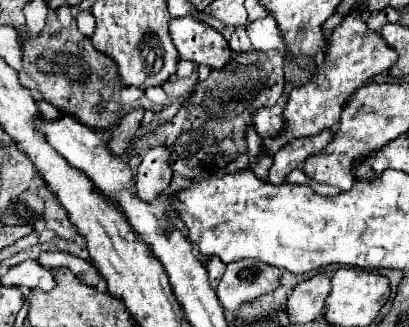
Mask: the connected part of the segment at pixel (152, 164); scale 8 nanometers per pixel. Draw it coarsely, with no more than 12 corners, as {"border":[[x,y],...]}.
{"border":[[150,149],[136,173],[136,195],[154,201],[172,181],[168,149]]}

